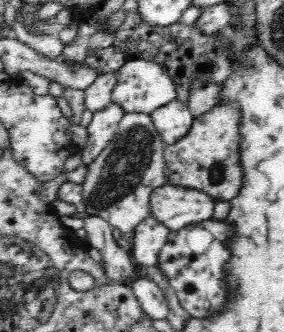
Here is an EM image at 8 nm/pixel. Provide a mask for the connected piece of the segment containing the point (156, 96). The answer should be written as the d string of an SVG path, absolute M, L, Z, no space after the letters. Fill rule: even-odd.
M134 59L126 61L117 70L111 102L117 104L124 113L152 113L174 101L175 96L174 83L162 66L146 59Z

